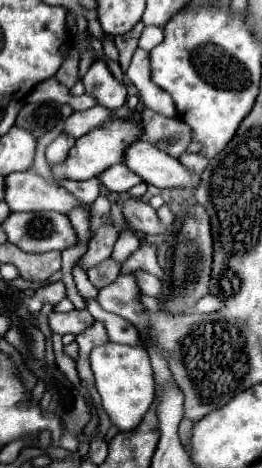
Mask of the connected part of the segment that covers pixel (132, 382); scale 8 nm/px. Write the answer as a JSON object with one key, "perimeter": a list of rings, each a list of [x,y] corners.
{"perimeter":[[[106,342],[90,352],[90,368],[94,372],[94,384],[102,398],[102,408],[118,430],[134,430],[154,400],[154,372],[150,356],[144,346],[128,346]]]}

